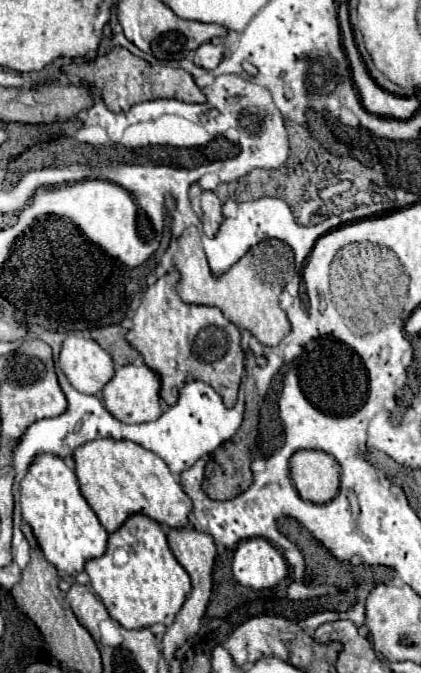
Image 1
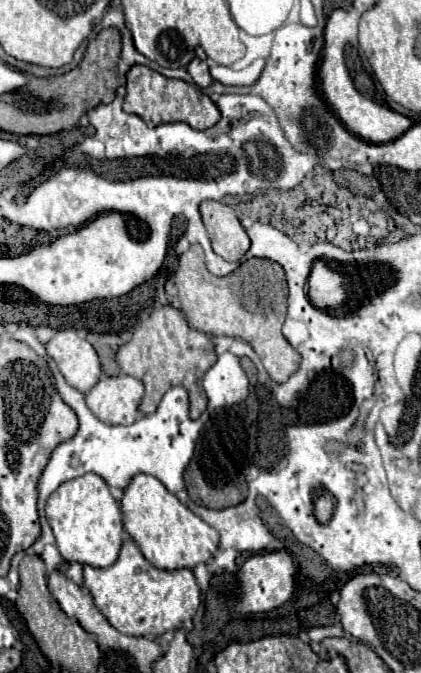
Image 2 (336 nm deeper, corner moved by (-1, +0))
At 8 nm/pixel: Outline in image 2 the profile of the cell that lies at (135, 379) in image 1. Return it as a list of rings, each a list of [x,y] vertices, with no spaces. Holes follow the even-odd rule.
[[[128,374],[104,376],[86,394],[88,408],[106,424],[132,424],[144,398],[144,384]]]

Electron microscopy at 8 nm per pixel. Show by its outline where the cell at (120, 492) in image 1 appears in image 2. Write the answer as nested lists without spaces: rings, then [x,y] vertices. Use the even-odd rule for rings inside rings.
[[[136,474],[124,488],[120,500],[124,532],[136,542],[144,558],[162,570],[192,568],[198,562],[206,562],[218,550],[218,532],[206,524],[200,516],[188,510],[166,486],[150,474]]]

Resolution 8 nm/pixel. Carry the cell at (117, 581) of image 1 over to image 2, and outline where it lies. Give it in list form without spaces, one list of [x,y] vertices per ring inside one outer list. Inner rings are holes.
[[[126,540],[122,544],[120,556],[118,560],[110,566],[110,568],[92,568],[92,566],[84,566],[84,586],[90,590],[90,594],[96,600],[96,606],[102,610],[102,614],[106,616],[106,620],[120,632],[130,634],[130,636],[162,636],[166,630],[172,628],[180,628],[182,622],[190,620],[200,604],[200,588],[198,582],[192,574],[190,568],[178,568],[178,570],[160,570],[156,566],[152,566],[142,552],[138,550],[138,546],[132,540]]]

